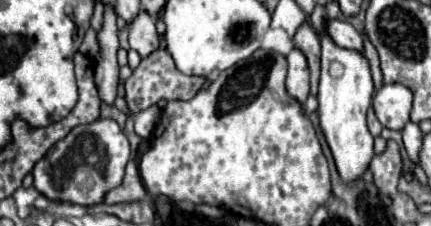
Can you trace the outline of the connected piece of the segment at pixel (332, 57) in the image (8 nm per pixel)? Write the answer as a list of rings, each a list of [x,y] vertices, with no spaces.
[[[320,29],[322,43],[322,75],[318,91],[318,113],[320,127],[328,141],[328,147],[334,155],[338,173],[344,181],[354,181],[362,177],[368,169],[370,159],[374,157],[374,137],[366,127],[366,111],[372,101],[374,83],[370,73],[370,63],[364,53],[354,53],[352,49],[340,49]]]

